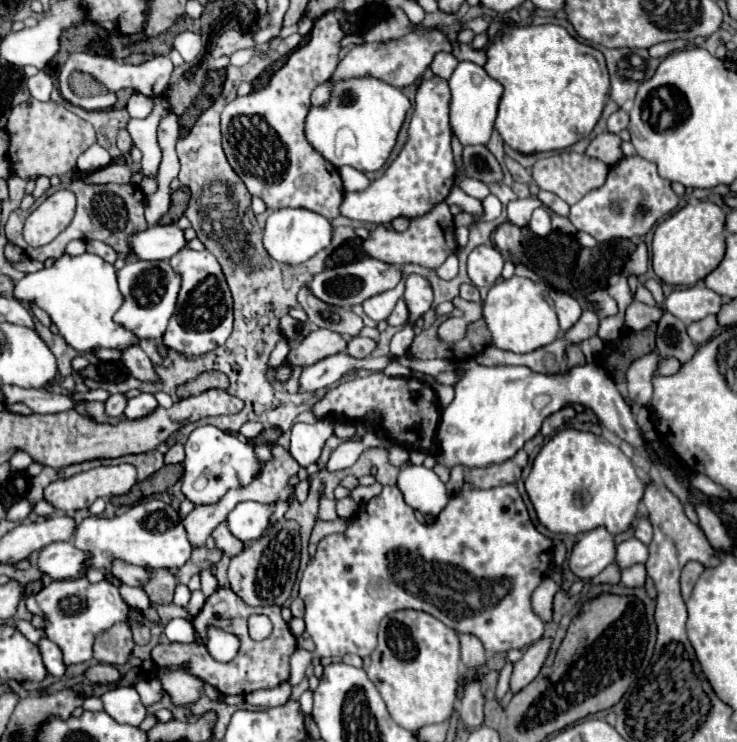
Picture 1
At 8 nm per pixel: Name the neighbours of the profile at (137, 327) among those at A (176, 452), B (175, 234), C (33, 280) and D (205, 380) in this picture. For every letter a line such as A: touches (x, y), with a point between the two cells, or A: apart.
A: apart
B: touches (149, 260)
C: touches (119, 308)
D: apart

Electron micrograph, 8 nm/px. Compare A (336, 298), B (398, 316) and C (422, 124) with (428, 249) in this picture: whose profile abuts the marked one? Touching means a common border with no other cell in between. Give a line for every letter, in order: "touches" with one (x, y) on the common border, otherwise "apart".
A: touches (381, 260)
B: apart
C: touches (428, 211)

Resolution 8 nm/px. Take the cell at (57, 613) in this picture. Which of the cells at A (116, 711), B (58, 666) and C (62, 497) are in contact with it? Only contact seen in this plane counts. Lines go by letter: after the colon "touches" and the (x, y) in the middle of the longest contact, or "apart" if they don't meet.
A: apart
B: touches (59, 649)
C: apart

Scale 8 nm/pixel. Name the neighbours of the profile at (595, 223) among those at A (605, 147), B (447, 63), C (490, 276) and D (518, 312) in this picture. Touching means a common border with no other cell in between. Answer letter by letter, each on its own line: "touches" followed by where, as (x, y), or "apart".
A: touches (616, 161)
B: apart
C: apart
D: apart

